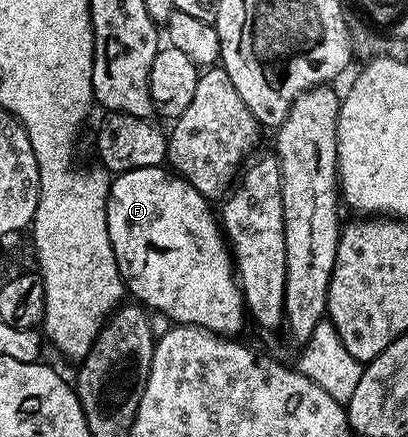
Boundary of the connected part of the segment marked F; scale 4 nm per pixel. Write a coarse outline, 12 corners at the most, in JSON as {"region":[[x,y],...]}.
{"region":[[118,173],[107,231],[134,302],[237,335],[247,321],[207,198]]}

